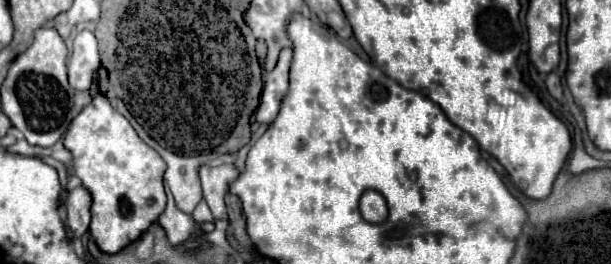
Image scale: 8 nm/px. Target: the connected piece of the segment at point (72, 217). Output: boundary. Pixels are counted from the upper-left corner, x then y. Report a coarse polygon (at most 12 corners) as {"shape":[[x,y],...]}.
{"shape":[[89,191],[67,193],[67,237],[79,239],[89,229]]}

